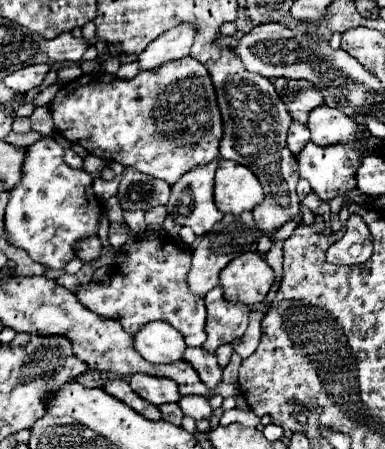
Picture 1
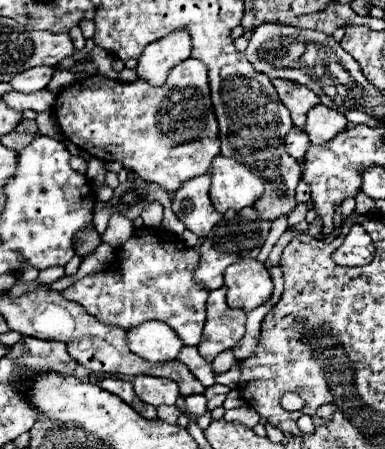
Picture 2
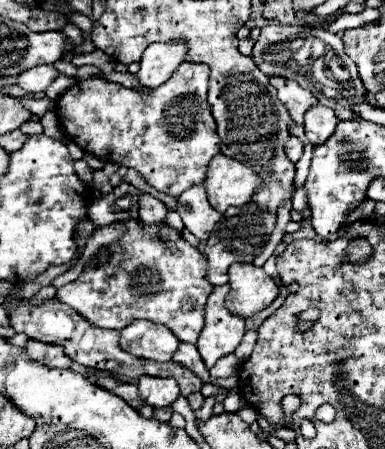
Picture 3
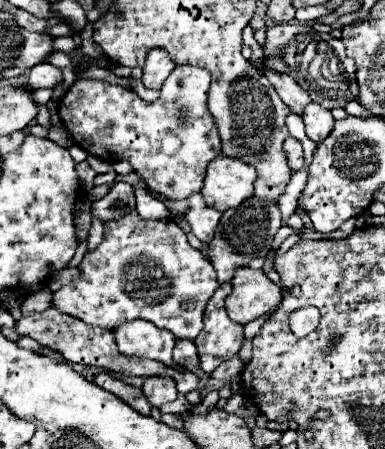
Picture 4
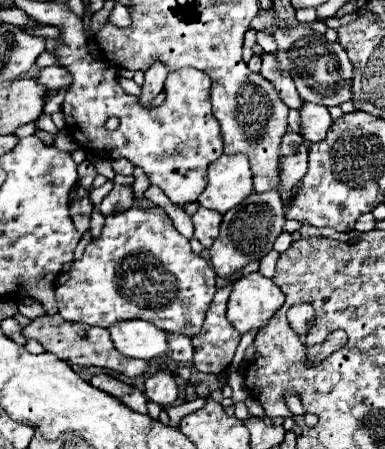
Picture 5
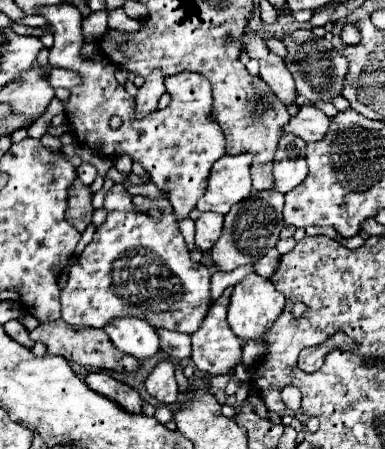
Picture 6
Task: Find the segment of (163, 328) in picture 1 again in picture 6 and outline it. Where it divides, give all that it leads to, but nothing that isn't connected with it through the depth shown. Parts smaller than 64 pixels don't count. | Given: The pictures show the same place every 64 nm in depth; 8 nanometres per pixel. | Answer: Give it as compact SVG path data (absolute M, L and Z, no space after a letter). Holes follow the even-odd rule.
M124 316L108 322L104 330L120 352L130 354L138 360L152 358L154 354L160 352L160 336L156 328L152 328L146 320Z

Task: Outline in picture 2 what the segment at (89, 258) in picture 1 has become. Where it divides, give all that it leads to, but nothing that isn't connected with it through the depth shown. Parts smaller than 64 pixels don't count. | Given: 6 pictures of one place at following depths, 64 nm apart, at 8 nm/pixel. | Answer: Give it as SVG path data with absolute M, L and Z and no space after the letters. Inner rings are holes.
M92 228L92 230L82 230L82 232L78 232L78 236L76 236L74 242L76 242L76 244L74 244L76 254L78 254L80 258L90 256L90 254L102 244L100 234L98 234L94 228Z

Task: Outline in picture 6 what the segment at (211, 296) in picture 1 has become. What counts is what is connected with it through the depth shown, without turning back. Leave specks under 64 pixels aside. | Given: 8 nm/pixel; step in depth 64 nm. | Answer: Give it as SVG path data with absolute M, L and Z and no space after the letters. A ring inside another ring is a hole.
M232 288L224 290L224 294L210 306L200 330L192 334L192 362L196 364L198 370L202 370L206 374L212 374L212 376L230 372L242 356L242 340L232 332L232 328L228 328L228 322L226 322L230 292L232 292Z

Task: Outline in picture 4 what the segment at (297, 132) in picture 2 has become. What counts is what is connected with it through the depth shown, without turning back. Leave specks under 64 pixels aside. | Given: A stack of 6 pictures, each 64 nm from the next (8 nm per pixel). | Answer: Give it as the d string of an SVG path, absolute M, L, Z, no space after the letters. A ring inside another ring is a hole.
M288 136L286 142L284 142L284 152L286 152L286 158L288 158L290 168L292 168L294 172L300 170L302 164L304 164L304 158L302 158L302 144L300 144L296 138Z

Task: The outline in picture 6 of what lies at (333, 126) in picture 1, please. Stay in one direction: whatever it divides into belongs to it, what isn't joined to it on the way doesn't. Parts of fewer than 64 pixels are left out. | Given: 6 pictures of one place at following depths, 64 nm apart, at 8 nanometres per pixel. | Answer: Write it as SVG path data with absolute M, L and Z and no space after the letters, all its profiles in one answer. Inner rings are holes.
M302 104L300 112L284 126L284 132L300 136L304 142L318 142L324 138L328 126L330 118L320 108L314 104Z

